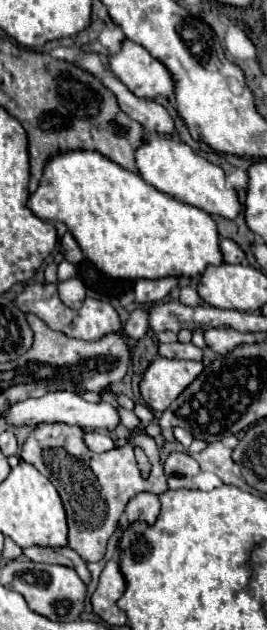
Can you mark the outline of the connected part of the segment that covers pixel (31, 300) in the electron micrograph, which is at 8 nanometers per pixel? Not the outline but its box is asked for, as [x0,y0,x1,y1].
[16,285,122,341]

